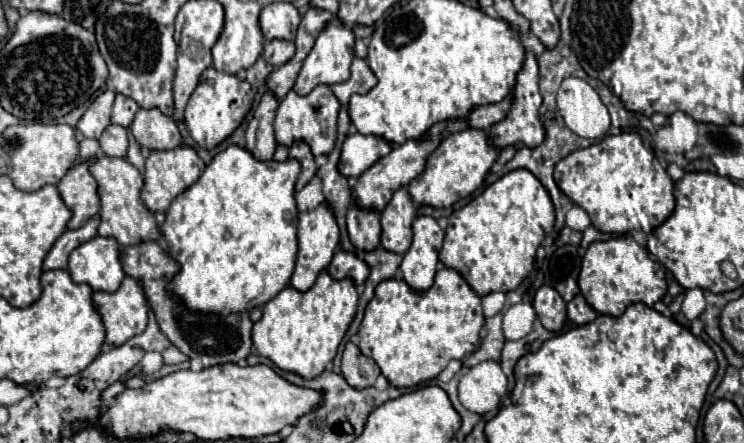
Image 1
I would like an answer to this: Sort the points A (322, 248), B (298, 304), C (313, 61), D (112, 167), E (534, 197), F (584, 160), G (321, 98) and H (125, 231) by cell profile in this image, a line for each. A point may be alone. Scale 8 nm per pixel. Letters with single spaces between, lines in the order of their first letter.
A
B
C
D H
E
F
G

